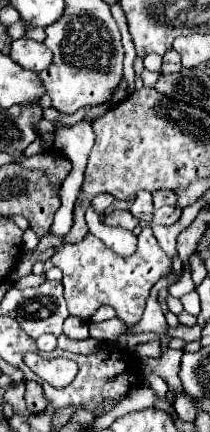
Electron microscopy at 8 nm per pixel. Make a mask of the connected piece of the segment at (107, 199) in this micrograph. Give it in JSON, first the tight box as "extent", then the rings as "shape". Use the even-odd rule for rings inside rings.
{"extent":[91,194,115,214],"shape":[[[99,194],[99,196],[95,196],[95,198],[91,200],[91,206],[93,206],[93,210],[95,210],[97,214],[103,214],[105,208],[107,208],[113,200],[115,200],[115,198],[111,198],[111,194]]]}

